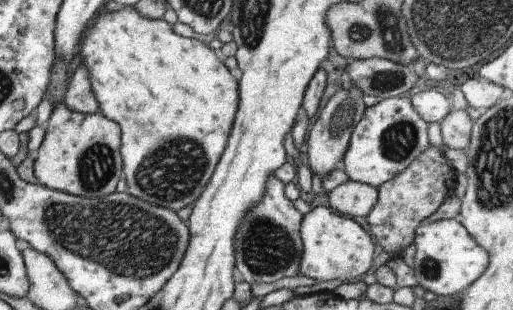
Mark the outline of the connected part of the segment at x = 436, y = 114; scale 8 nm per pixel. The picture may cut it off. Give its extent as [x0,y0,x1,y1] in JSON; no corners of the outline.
[409,90,452,124]

